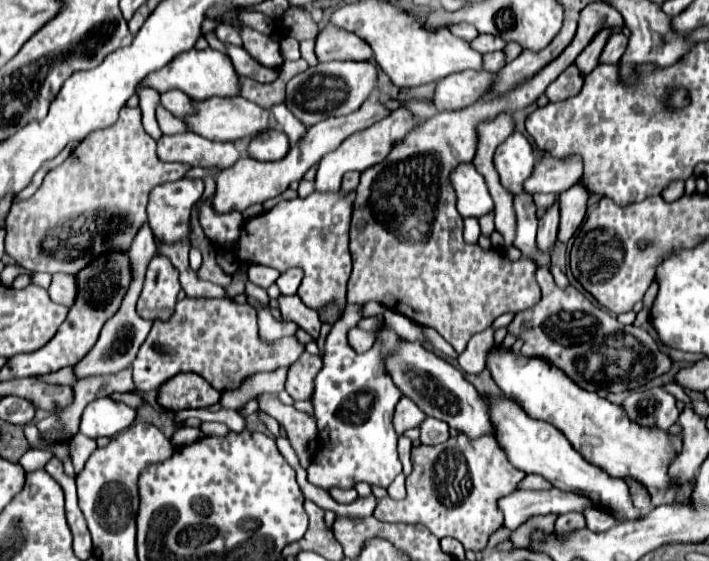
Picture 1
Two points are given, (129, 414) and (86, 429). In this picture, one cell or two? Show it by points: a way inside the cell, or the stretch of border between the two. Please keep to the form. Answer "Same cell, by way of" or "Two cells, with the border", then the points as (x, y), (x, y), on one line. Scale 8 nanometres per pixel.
Same cell, by way of (98, 416)

